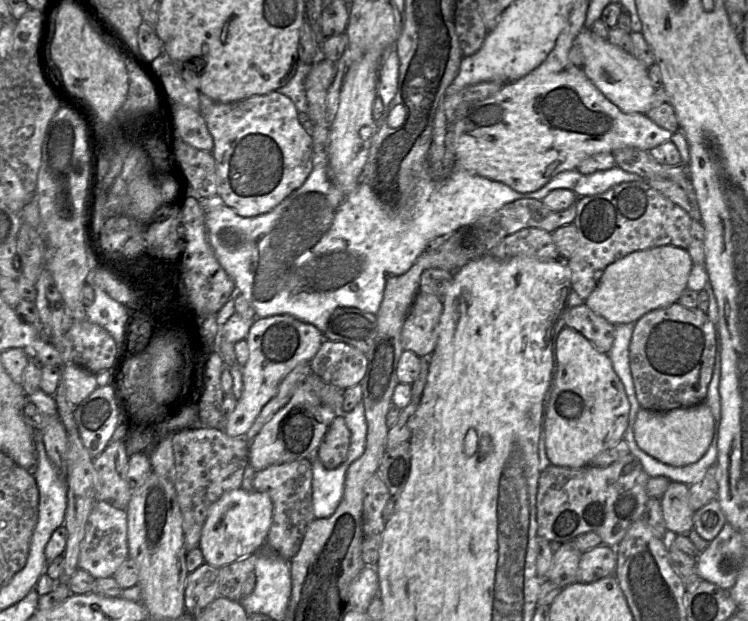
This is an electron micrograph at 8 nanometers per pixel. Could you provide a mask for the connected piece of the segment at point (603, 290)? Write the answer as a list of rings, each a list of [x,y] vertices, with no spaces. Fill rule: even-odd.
[[[662,245],[632,252],[608,265],[585,304],[613,325],[636,322],[644,314],[678,302],[687,282],[693,261],[688,251]]]

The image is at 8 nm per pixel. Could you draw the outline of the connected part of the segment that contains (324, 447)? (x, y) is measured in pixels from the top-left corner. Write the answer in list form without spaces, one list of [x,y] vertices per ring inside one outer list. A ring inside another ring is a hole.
[[[338,414],[330,424],[319,448],[317,457],[328,469],[339,467],[346,459],[350,447],[351,432],[343,414]]]

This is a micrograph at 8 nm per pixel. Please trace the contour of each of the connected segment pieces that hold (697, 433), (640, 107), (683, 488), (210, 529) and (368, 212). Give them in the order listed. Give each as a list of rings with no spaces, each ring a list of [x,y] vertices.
[[[705,402],[666,412],[640,407],[634,423],[634,437],[639,448],[664,464],[677,467],[700,460],[707,452],[713,434],[714,417]]]
[[[583,28],[577,35],[574,45],[582,52],[583,66],[581,67],[588,79],[595,87],[614,105],[626,113],[646,114],[652,106],[655,92],[648,76],[648,68],[637,60],[632,54],[625,52],[620,47],[611,44],[608,39],[603,39],[593,33],[590,28]]]
[[[670,482],[660,499],[668,532],[688,536],[688,533],[693,529],[694,510],[689,505],[688,497],[689,486],[687,484]]]
[[[242,487],[227,491],[210,507],[202,529],[199,548],[203,553],[204,561],[221,568],[251,554],[259,553],[267,540],[272,516],[273,502],[267,493],[257,490],[246,491]]]
[[[325,153],[325,155],[315,156],[315,165],[305,182],[268,213],[254,217],[242,217],[227,206],[206,209],[207,238],[218,262],[234,281],[237,293],[240,293],[249,301],[255,310],[256,317],[265,318],[273,315],[288,314],[305,323],[314,325],[324,334],[330,316],[338,307],[353,307],[376,316],[383,299],[387,278],[406,273],[425,250],[426,243],[429,240],[437,236],[449,235],[459,229],[464,229],[479,218],[489,215],[504,205],[518,200],[517,194],[519,194],[519,192],[501,182],[493,181],[466,171],[458,166],[455,161],[454,170],[446,180],[436,181],[429,175],[418,185],[411,207],[392,209],[384,205],[377,198],[373,190],[365,183],[360,183],[351,192],[344,192],[338,188],[329,176]]]

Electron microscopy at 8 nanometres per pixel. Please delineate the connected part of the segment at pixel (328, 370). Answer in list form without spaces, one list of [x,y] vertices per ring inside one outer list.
[[[324,339],[310,361],[312,373],[346,389],[359,384],[367,369],[367,356],[344,342]]]

